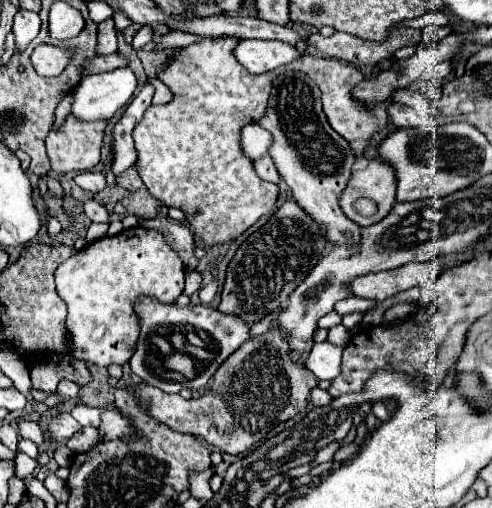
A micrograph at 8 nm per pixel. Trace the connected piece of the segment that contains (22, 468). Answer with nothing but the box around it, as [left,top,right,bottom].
[16,450,36,480]

